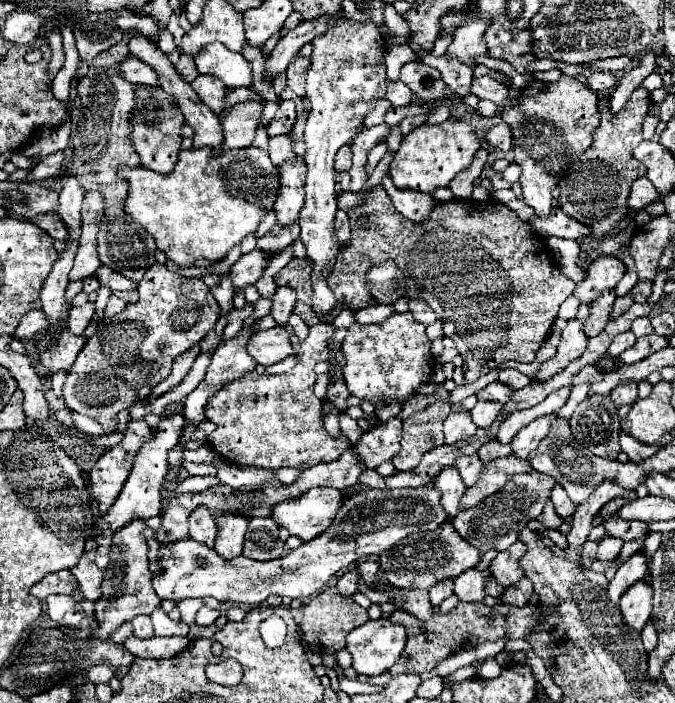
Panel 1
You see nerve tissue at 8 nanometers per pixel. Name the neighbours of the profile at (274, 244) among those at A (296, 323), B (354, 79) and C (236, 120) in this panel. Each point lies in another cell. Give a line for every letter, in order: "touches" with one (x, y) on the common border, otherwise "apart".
A: apart
B: touches (299, 228)
C: apart

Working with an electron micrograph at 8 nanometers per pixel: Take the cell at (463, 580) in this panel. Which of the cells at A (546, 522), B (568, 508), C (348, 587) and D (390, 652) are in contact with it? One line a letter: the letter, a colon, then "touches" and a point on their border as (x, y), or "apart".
A: apart
B: apart
C: apart
D: apart

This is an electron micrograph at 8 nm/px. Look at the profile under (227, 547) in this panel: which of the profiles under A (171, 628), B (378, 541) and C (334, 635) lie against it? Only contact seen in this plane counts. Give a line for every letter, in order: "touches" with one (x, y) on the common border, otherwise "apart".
A: apart
B: touches (225, 558)
C: apart

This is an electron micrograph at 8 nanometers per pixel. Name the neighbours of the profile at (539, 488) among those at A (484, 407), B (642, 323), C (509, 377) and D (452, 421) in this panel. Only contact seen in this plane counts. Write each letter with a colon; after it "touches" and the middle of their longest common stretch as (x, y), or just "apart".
A: apart
B: apart
C: apart
D: apart

